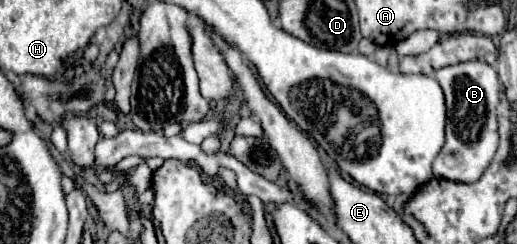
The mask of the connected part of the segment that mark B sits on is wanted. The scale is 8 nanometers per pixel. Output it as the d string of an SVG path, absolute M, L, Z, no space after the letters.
M482 58L444 66L436 70L434 78L446 96L446 142L436 156L432 168L436 178L454 182L474 182L488 168L498 148L498 124L496 106L500 100L500 78L496 70Z

